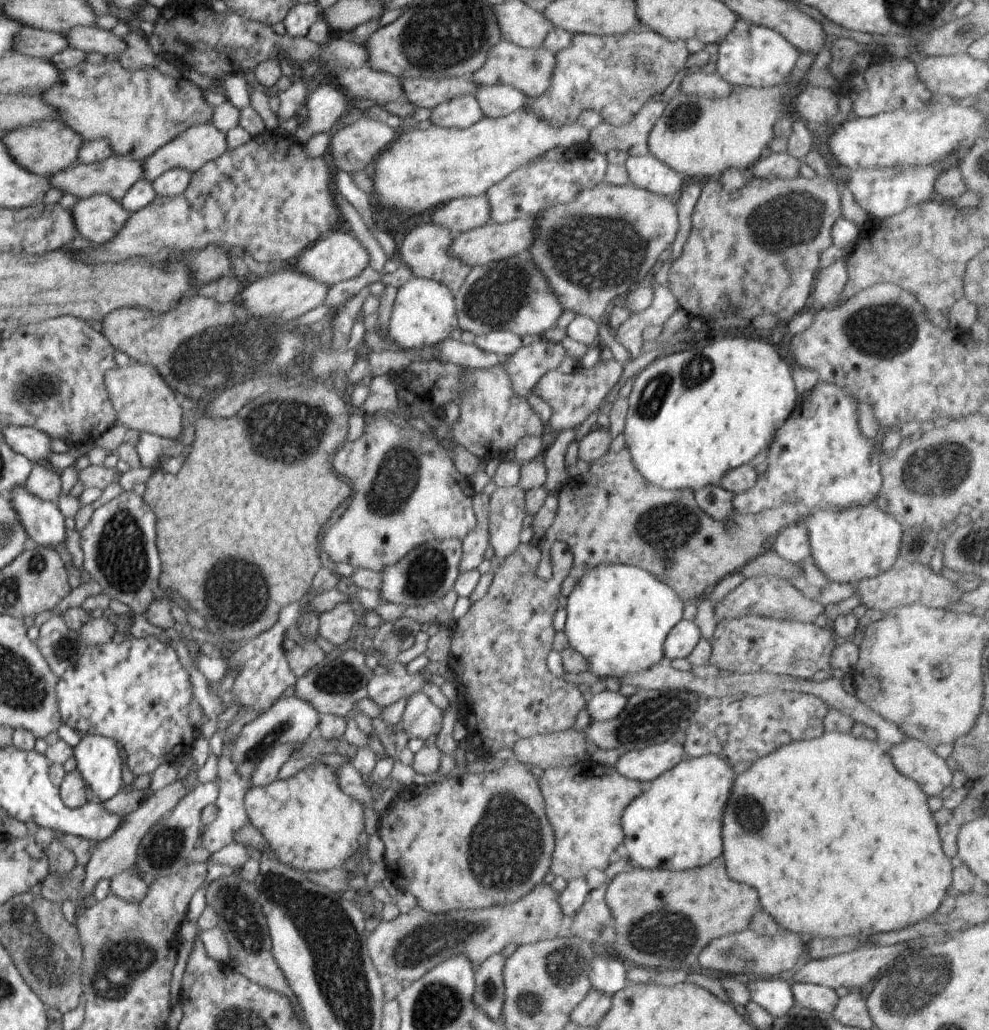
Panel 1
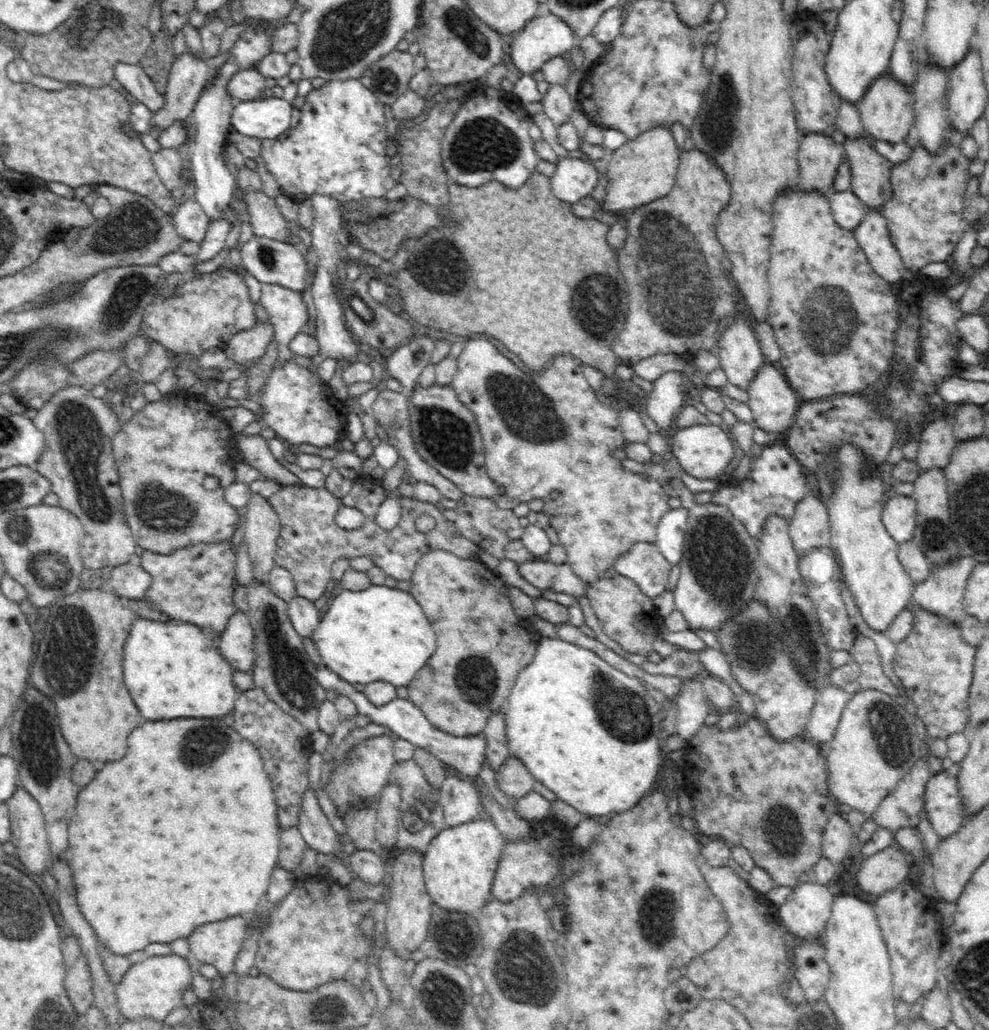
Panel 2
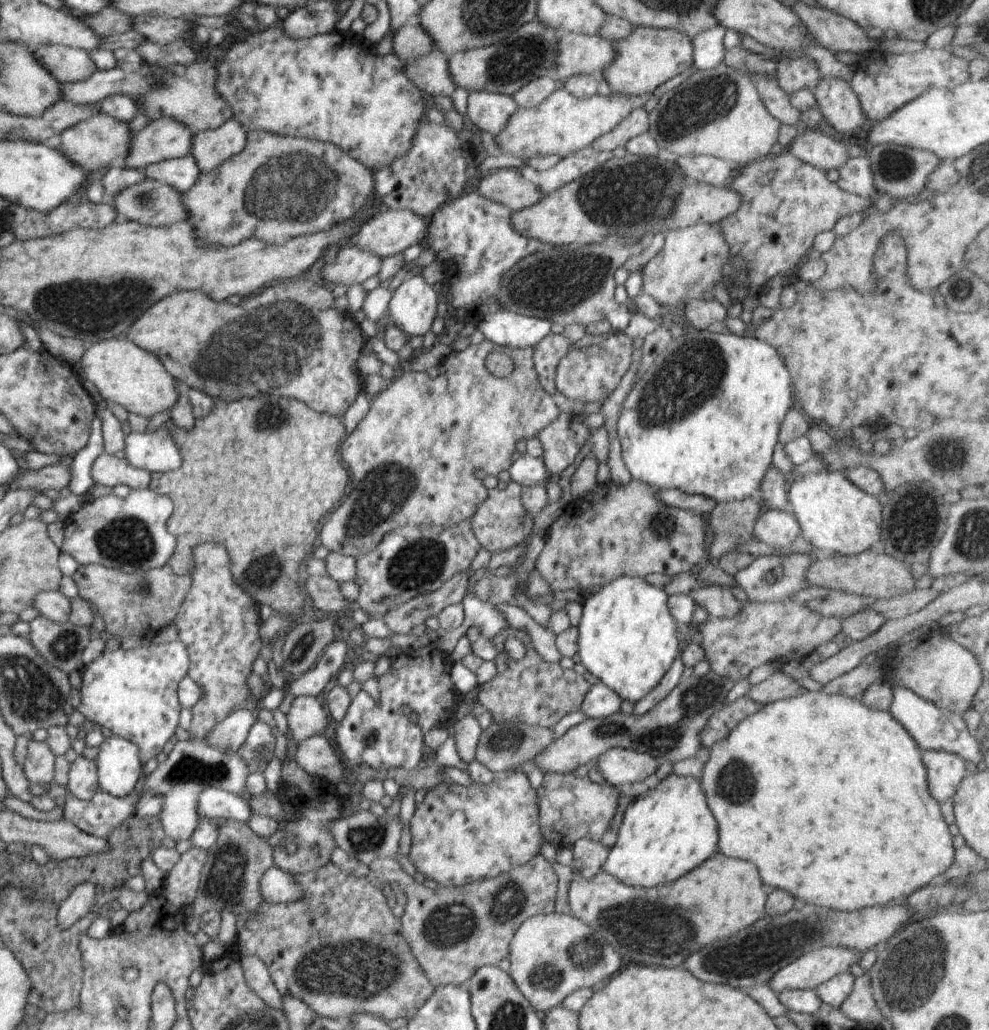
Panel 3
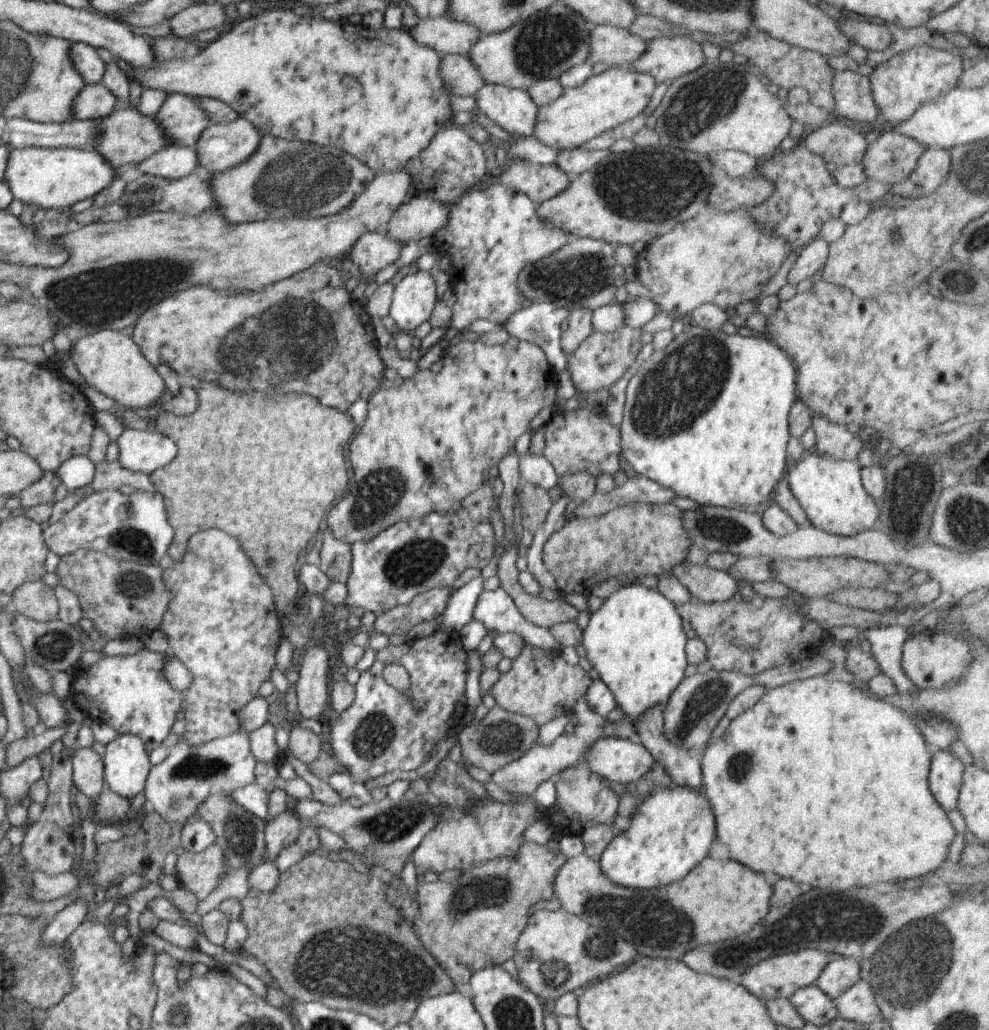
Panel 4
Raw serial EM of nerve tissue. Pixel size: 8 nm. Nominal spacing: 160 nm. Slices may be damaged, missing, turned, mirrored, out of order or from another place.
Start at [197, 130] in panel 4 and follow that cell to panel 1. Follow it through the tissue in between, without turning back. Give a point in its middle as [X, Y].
[115, 177]

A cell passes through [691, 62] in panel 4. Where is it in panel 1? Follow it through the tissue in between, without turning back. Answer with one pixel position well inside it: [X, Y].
[615, 76]

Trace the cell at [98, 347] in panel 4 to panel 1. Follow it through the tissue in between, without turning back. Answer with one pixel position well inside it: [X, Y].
[144, 402]

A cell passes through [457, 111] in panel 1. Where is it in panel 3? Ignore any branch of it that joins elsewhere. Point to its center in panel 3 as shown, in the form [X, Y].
[489, 112]

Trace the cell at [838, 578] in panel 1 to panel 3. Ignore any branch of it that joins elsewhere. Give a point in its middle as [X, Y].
[838, 519]

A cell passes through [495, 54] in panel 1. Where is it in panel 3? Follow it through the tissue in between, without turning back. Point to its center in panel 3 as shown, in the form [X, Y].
[577, 54]

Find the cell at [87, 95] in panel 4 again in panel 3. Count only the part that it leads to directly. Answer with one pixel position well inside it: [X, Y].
[61, 116]

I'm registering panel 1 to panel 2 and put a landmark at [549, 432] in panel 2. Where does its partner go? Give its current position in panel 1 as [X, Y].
[409, 465]

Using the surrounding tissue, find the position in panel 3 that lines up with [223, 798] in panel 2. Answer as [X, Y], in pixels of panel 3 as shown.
[791, 771]

